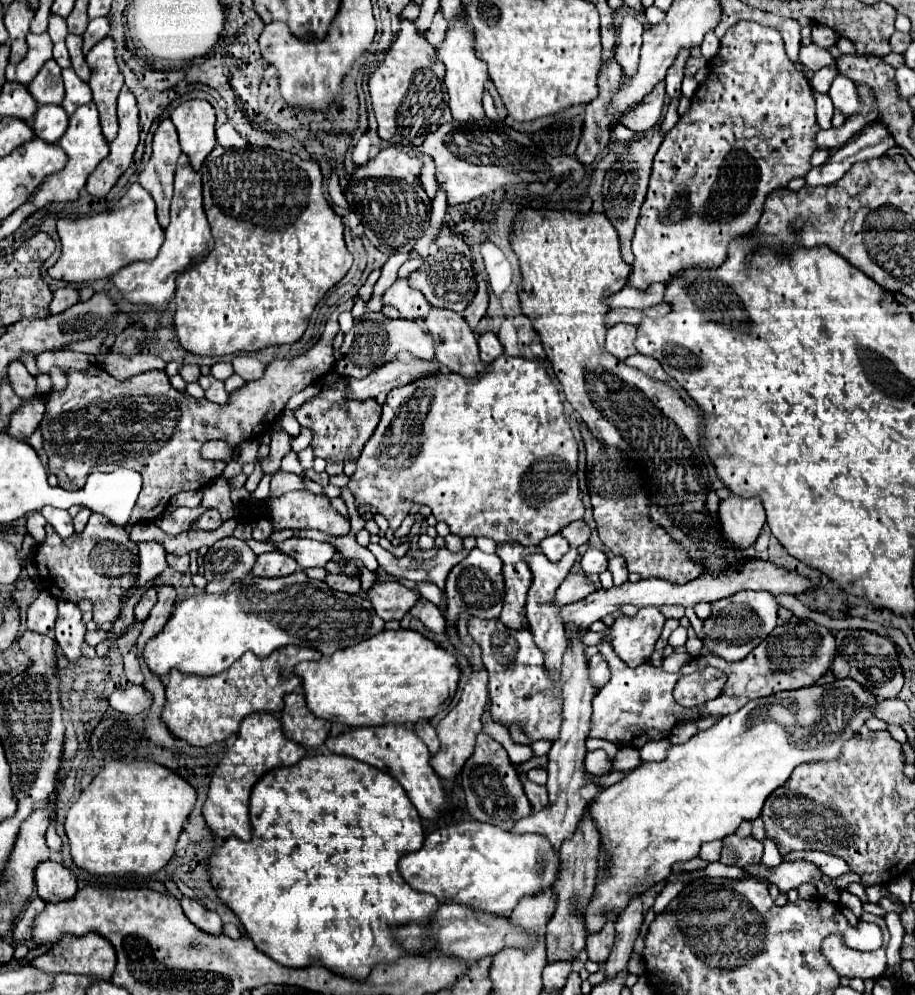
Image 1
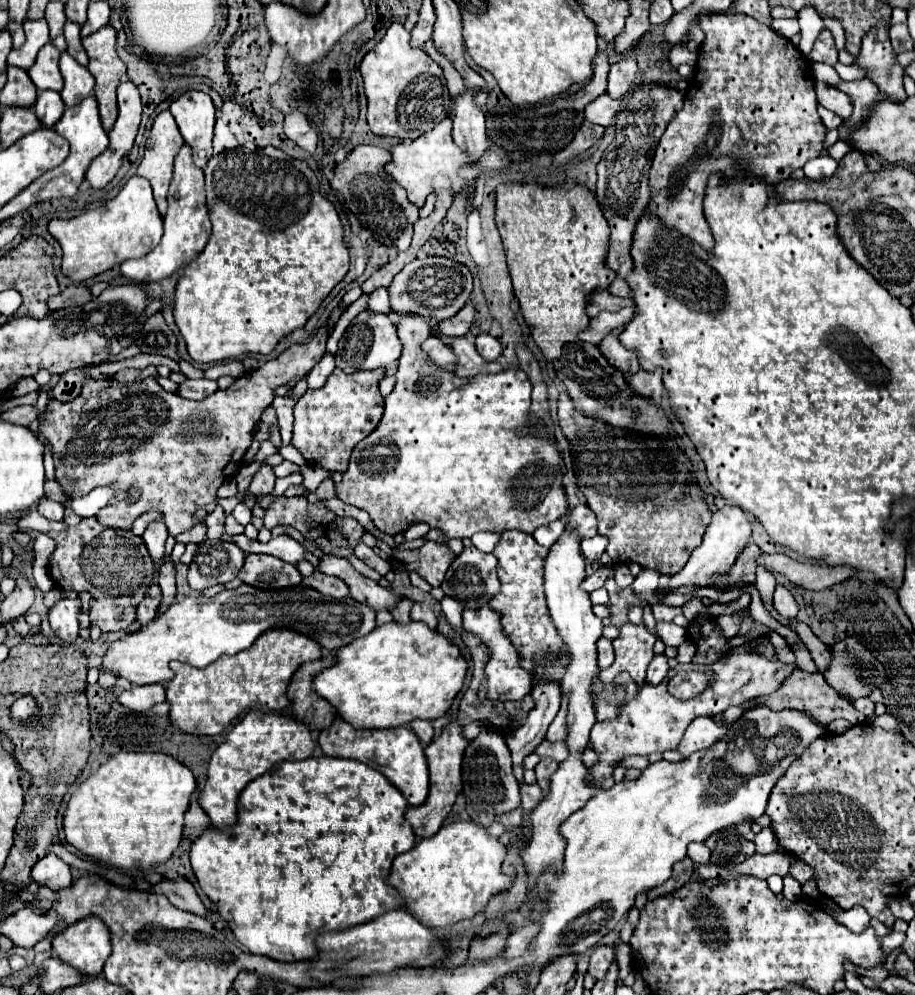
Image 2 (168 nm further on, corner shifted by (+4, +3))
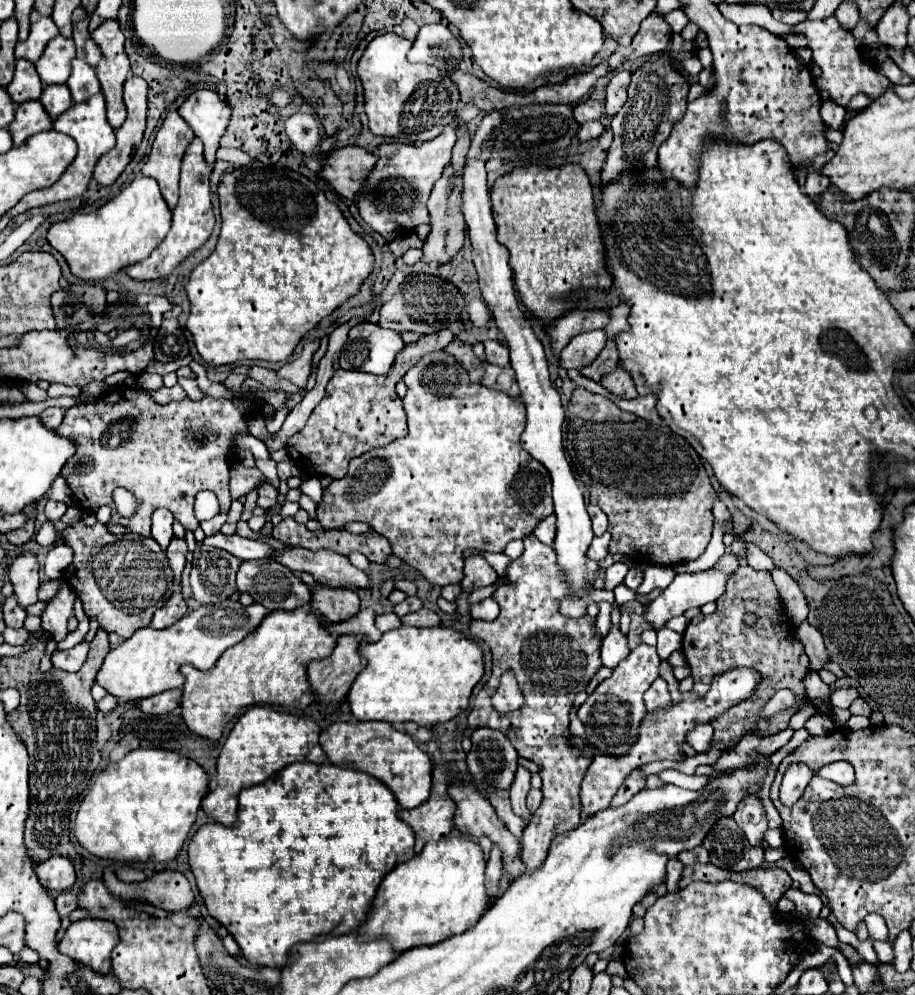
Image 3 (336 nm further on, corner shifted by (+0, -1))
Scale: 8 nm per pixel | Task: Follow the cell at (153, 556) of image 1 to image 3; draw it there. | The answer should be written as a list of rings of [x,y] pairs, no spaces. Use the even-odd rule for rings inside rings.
[[[158,508],[152,512],[152,538],[166,550],[168,548],[168,542],[172,540],[174,532],[172,532],[172,522],[174,522],[174,516],[170,510],[164,510],[164,508]]]

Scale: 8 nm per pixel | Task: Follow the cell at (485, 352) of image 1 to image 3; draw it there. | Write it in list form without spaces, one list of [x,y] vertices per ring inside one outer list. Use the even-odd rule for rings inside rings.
[[[488,340],[488,342],[484,342],[484,346],[486,346],[486,362],[490,362],[494,366],[508,366],[510,364],[506,344],[496,342],[496,340]]]

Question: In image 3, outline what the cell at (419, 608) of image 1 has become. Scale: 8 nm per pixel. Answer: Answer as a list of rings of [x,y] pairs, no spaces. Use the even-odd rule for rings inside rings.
[[[418,610],[418,612],[412,612],[412,614],[406,614],[400,618],[404,626],[438,626],[440,624],[440,618],[436,612],[432,610]]]

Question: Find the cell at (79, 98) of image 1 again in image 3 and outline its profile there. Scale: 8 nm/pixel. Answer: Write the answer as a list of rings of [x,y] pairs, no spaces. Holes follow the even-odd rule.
[[[80,58],[72,60],[72,74],[66,84],[70,86],[74,102],[84,102],[92,94],[100,92],[100,80],[96,76],[96,70]]]

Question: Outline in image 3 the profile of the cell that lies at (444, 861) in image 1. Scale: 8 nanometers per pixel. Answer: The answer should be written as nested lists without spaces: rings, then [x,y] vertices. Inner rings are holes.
[[[466,836],[428,842],[422,854],[396,866],[382,880],[368,910],[368,922],[356,930],[358,938],[362,942],[386,938],[392,950],[406,952],[416,946],[434,946],[466,932],[488,908],[484,868],[486,862],[480,846]]]

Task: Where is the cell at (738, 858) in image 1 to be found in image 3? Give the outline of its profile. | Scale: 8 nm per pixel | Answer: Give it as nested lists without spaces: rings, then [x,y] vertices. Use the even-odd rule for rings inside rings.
[[[720,818],[706,834],[702,846],[710,854],[710,862],[726,870],[752,870],[764,862],[764,848],[752,846],[734,818]]]

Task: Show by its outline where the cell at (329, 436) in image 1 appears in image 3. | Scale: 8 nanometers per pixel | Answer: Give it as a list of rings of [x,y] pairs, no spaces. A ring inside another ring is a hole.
[[[440,330],[436,334],[422,336],[414,344],[406,344],[396,356],[390,372],[386,376],[374,376],[364,372],[336,370],[334,378],[326,386],[326,396],[314,408],[304,430],[288,440],[288,454],[292,462],[306,476],[330,476],[344,478],[348,462],[356,456],[362,456],[374,448],[386,446],[396,438],[406,434],[406,414],[402,400],[394,392],[396,382],[412,368],[424,354],[446,348],[456,336],[450,330]]]

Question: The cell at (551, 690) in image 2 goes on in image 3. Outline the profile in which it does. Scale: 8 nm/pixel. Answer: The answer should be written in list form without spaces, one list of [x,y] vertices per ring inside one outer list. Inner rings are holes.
[[[518,768],[516,778],[510,786],[510,800],[512,800],[512,812],[528,824],[532,818],[532,812],[526,808],[526,794],[530,790],[530,772],[526,768]]]

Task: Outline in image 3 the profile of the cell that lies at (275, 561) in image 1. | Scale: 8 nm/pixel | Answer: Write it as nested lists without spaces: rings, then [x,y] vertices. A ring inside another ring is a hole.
[[[250,560],[242,562],[238,570],[238,592],[248,592],[258,604],[262,604],[268,610],[296,610],[302,604],[310,602],[310,590],[306,584],[300,582],[292,570],[286,566],[280,566],[272,560]],[[260,586],[260,588],[258,588]]]

